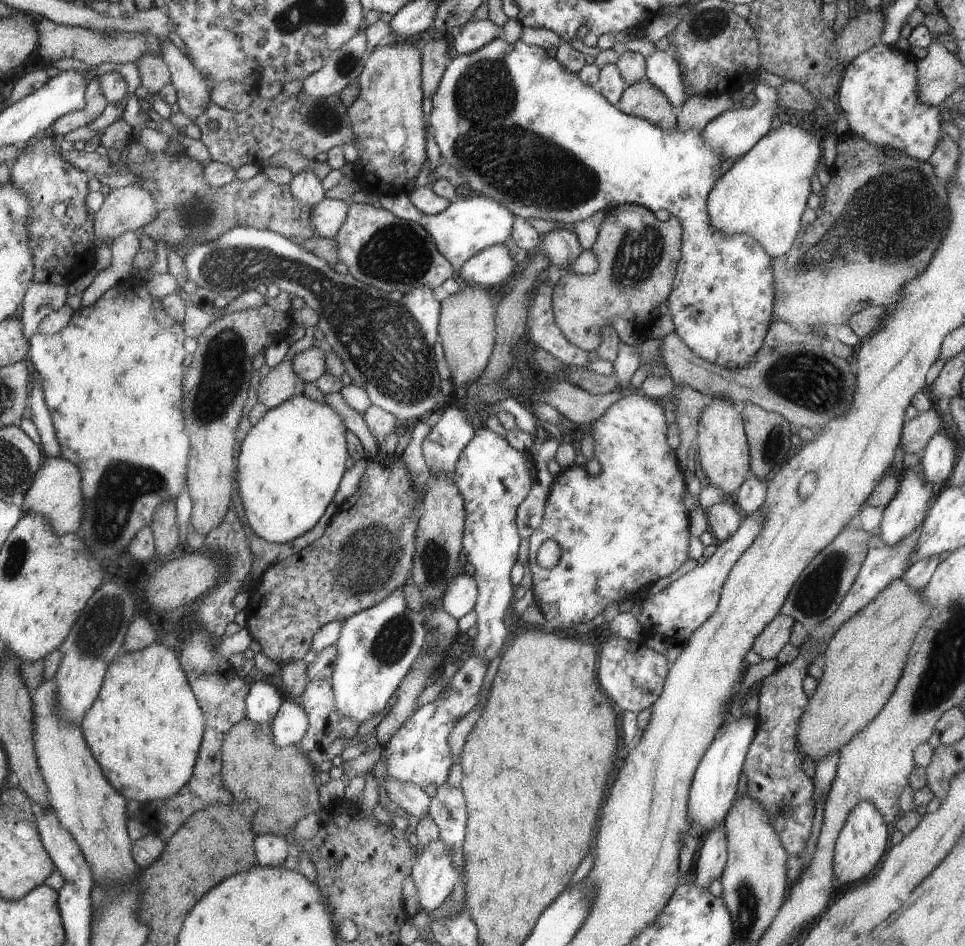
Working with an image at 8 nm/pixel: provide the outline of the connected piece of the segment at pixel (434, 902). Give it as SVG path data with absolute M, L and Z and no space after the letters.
M441 840L431 842L422 850L411 879L416 889L417 904L427 912L435 910L445 900L457 882L457 870L453 868Z

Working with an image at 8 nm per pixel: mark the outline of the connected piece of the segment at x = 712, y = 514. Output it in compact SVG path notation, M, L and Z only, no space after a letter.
M730 499L707 508L705 518L709 532L716 543L733 536L742 522L742 514Z

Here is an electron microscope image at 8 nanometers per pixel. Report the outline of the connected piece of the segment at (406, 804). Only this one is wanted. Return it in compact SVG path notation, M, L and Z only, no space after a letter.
M386 777L383 780L383 788L387 792L387 798L393 804L396 804L417 820L421 820L427 814L430 797L421 787Z

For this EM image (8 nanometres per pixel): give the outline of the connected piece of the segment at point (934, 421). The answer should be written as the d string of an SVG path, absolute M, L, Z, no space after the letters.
M932 407L921 411L915 418L905 422L900 435L900 448L904 454L913 454L922 450L931 436L943 429L941 418Z

